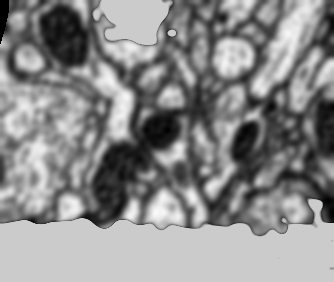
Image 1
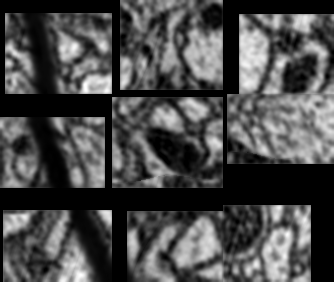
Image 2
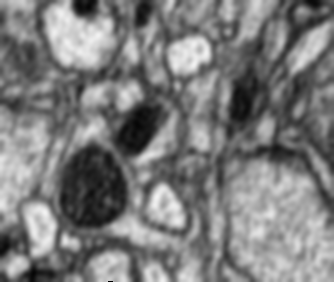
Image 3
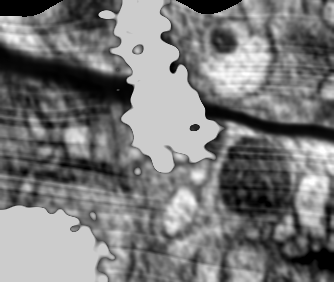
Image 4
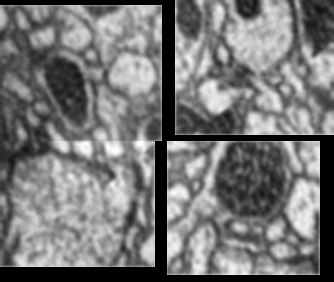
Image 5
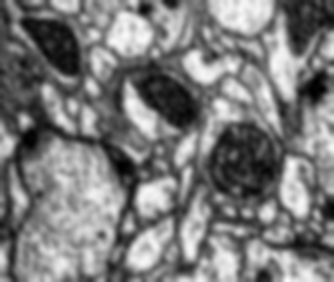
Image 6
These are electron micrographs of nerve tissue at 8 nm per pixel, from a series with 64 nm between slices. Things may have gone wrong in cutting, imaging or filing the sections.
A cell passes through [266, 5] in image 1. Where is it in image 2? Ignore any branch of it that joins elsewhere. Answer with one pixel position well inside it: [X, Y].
[71, 51]

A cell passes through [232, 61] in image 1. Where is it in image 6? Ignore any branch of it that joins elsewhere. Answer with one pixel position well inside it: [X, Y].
[129, 35]

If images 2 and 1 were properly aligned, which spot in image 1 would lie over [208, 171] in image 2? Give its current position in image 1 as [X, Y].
[138, 146]

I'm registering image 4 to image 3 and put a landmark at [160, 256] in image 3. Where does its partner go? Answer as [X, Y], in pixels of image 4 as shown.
[196, 260]

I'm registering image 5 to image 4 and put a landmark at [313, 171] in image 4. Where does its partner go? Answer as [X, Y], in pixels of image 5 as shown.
[306, 184]

